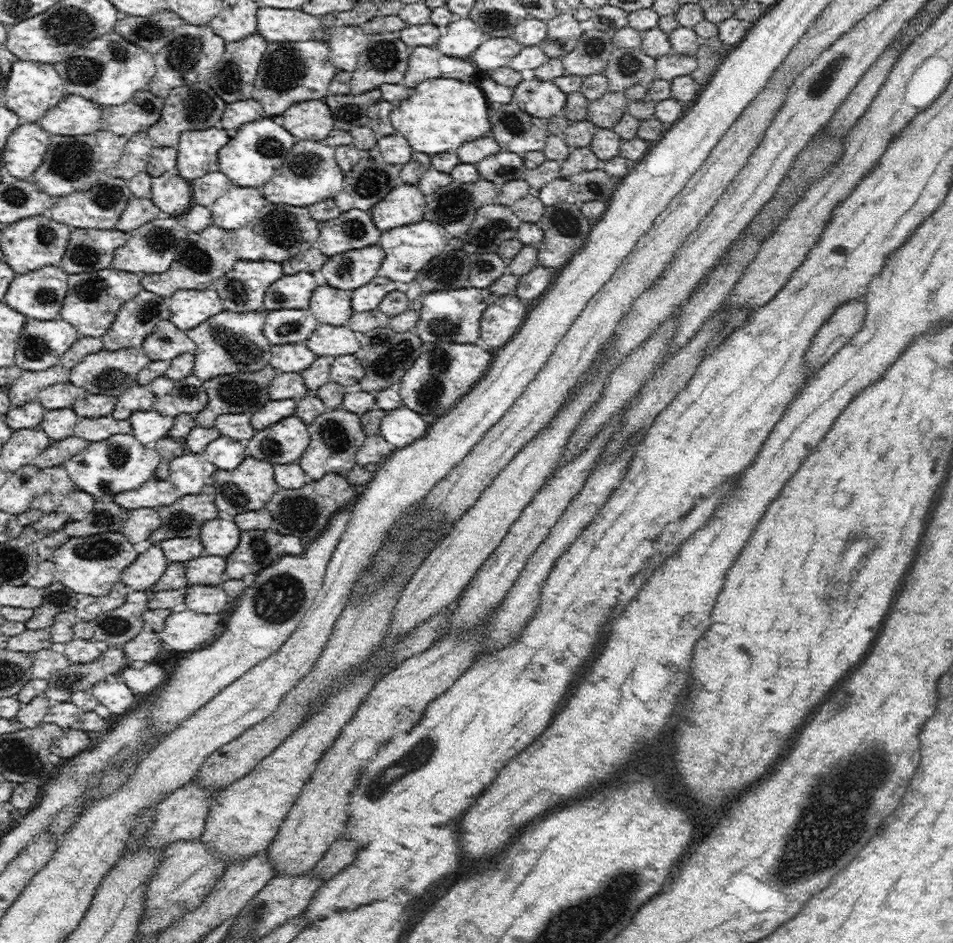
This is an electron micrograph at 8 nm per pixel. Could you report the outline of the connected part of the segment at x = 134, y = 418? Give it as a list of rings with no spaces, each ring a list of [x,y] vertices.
[[[156,410],[136,411],[130,416],[132,433],[142,444],[151,446],[158,439],[168,436],[175,417],[164,416]]]

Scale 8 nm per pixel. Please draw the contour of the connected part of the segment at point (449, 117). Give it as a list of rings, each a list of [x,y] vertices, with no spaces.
[[[434,78],[420,82],[408,100],[393,107],[389,120],[416,152],[440,154],[456,150],[464,142],[476,140],[490,132],[488,102],[484,92],[474,84],[464,84],[456,78]]]

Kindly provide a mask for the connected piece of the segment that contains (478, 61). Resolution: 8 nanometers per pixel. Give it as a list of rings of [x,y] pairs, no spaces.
[[[512,37],[487,38],[478,46],[478,49],[471,55],[470,61],[480,70],[488,72],[508,66],[521,52],[522,46]]]

